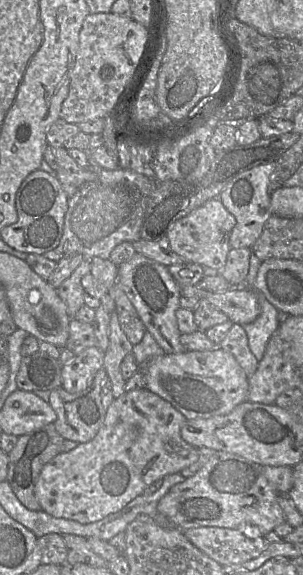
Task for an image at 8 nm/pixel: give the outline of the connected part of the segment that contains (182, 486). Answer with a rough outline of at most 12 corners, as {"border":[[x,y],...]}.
{"border":[[217,451],[157,512],[263,537],[285,522],[262,465]]}

